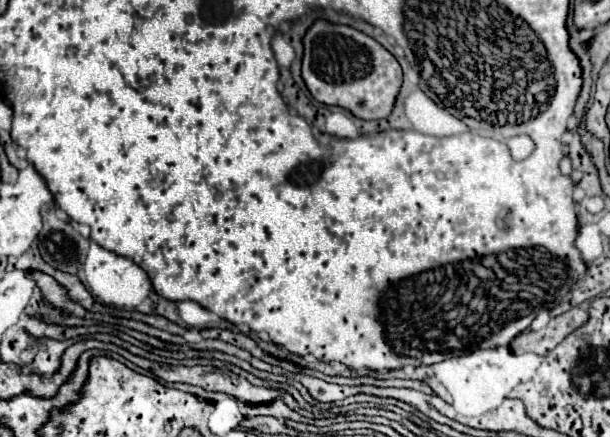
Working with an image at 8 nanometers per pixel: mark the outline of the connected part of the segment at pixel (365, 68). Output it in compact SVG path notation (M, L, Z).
M317 20L305 34L303 44L305 44L305 54L303 54L303 72L301 74L303 74L303 80L305 80L311 96L317 102L347 108L361 120L381 120L391 114L403 74L401 74L399 62L377 40L373 40L371 36L367 36L351 26L329 24L325 20Z

